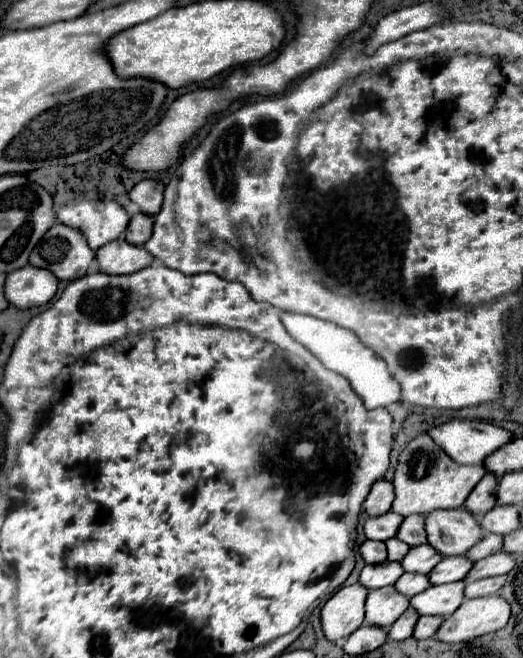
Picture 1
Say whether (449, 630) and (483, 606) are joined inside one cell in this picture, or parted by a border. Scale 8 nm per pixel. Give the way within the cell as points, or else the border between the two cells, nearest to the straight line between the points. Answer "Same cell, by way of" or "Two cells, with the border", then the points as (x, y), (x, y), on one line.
Same cell, by way of (464, 619)

